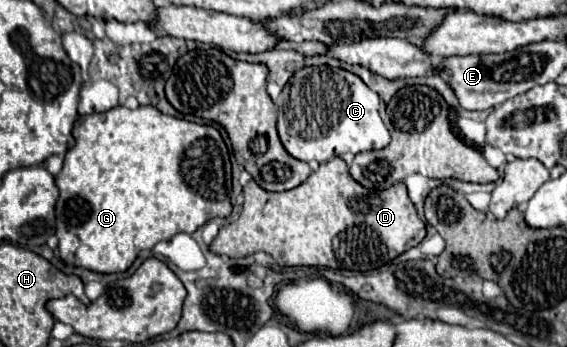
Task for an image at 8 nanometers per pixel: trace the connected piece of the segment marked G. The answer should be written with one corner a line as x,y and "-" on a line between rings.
115,106
109,112
95,112
87,116
79,116
77,124
73,126
73,136
75,136
75,146
65,154
63,170
55,176
55,184
59,188
59,200
55,204
55,214
57,214
57,238
59,238
59,254
65,262
73,266
83,266
93,272
101,274
113,274
113,272
125,272
137,254
145,248
153,248
161,240
169,240
179,232
193,234
199,226
203,226
211,218
227,218
231,214
231,202
229,202
229,192
231,192
231,162
229,162
229,152
227,146
215,126
207,124
195,124
187,122
183,118
167,116
159,112
153,106
139,106
135,110
129,110
125,106

